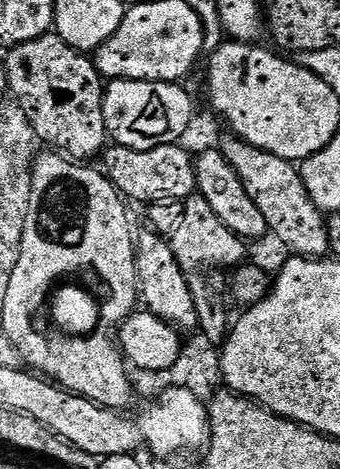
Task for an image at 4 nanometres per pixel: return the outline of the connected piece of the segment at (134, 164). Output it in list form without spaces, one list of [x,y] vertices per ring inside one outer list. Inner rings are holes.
[[[115,144],[109,145],[102,155],[104,161],[103,169],[106,171],[108,179],[116,185],[117,190],[125,199],[133,198],[136,202],[146,202],[153,204],[159,202],[171,202],[173,200],[187,200],[197,193],[196,188],[196,164],[193,155],[187,154],[183,150],[183,145],[173,144],[170,146],[159,146],[149,150],[135,150]]]

